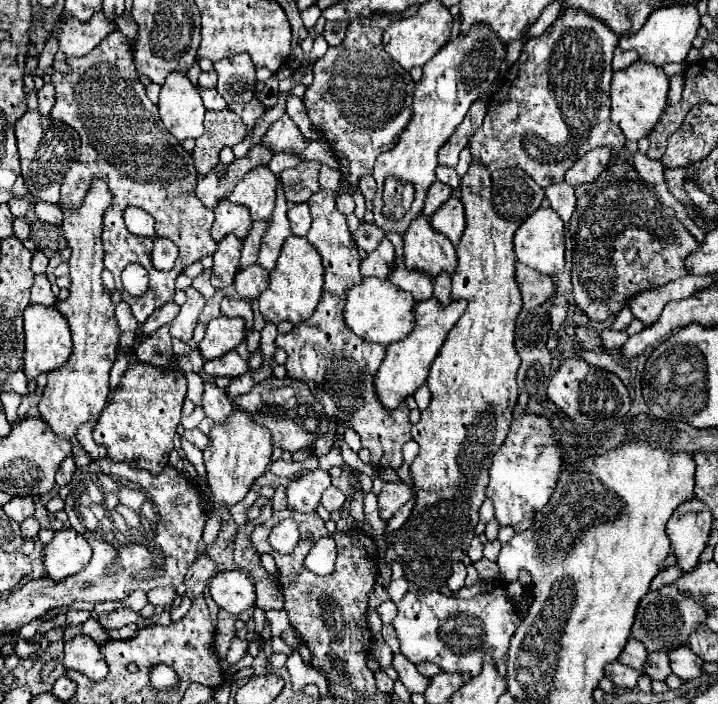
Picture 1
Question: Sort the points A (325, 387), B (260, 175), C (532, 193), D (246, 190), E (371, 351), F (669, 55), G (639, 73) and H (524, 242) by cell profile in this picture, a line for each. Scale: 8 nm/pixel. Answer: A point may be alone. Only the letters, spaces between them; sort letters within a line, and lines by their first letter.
A E
B D
C
F
G
H

